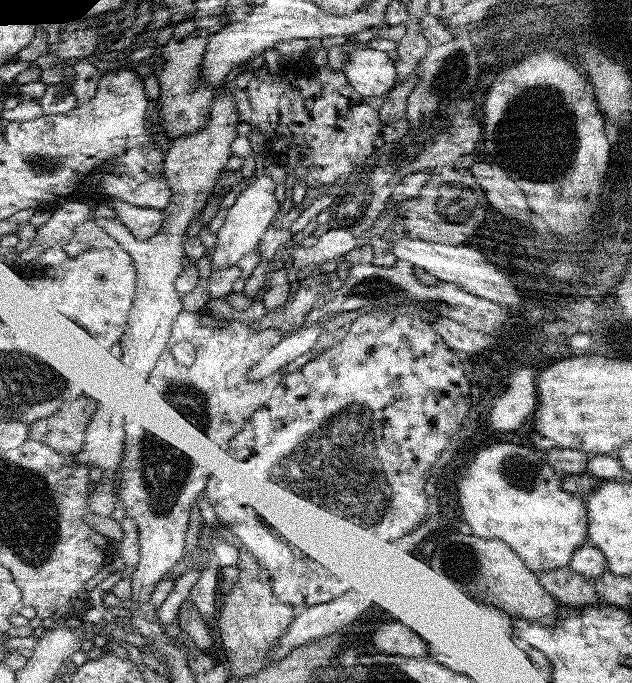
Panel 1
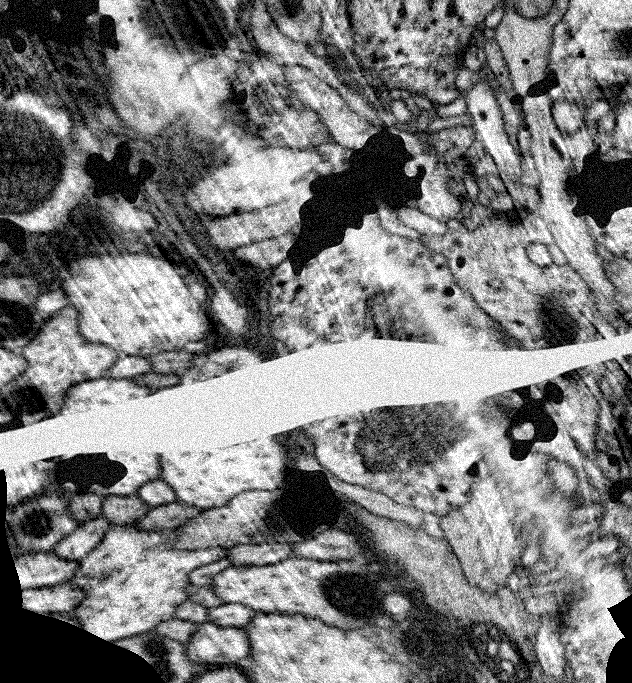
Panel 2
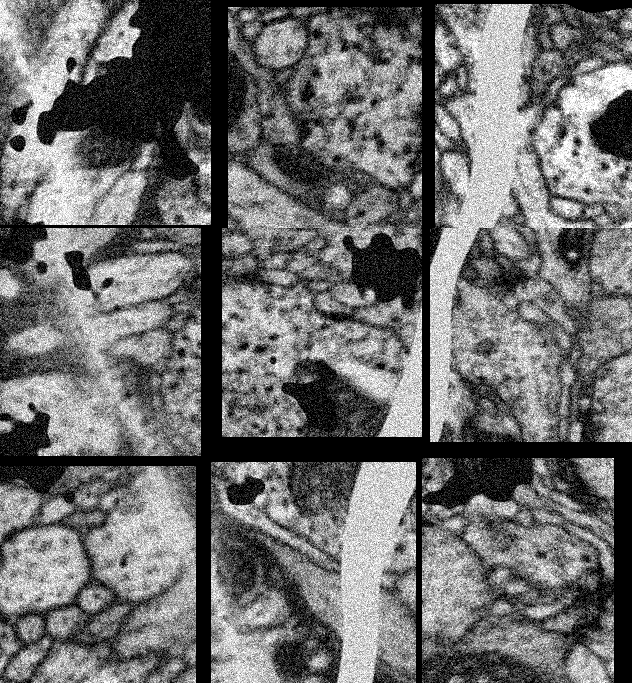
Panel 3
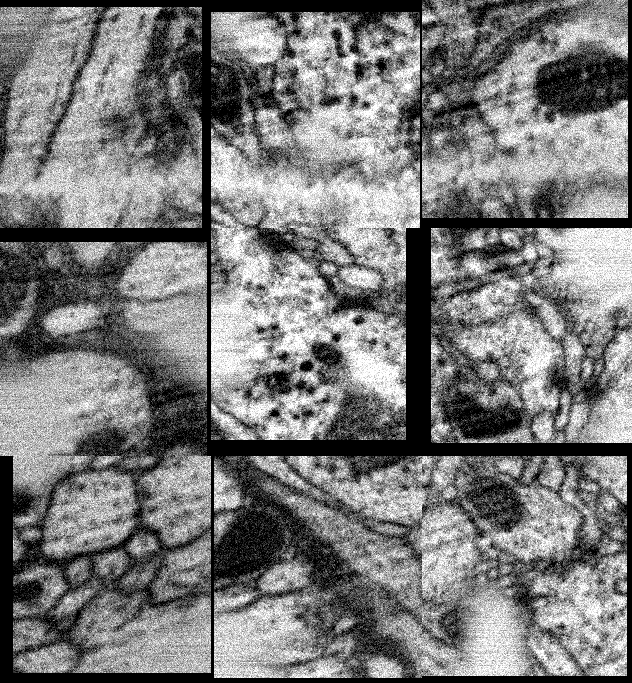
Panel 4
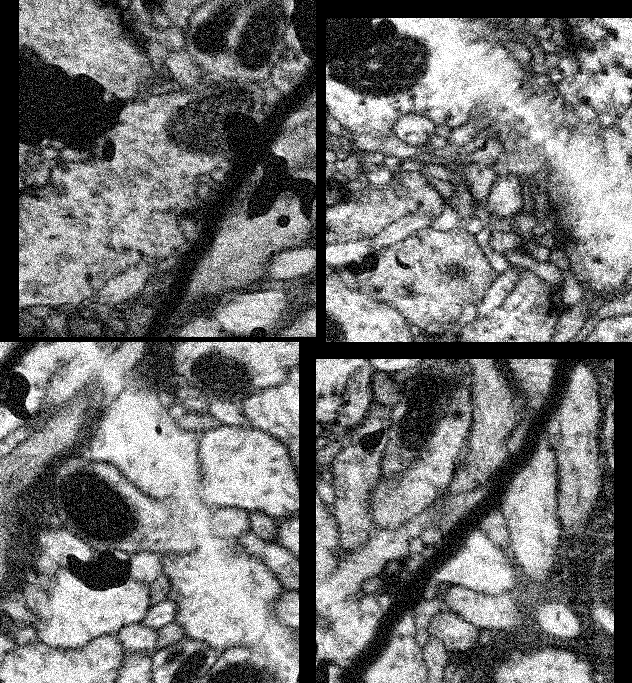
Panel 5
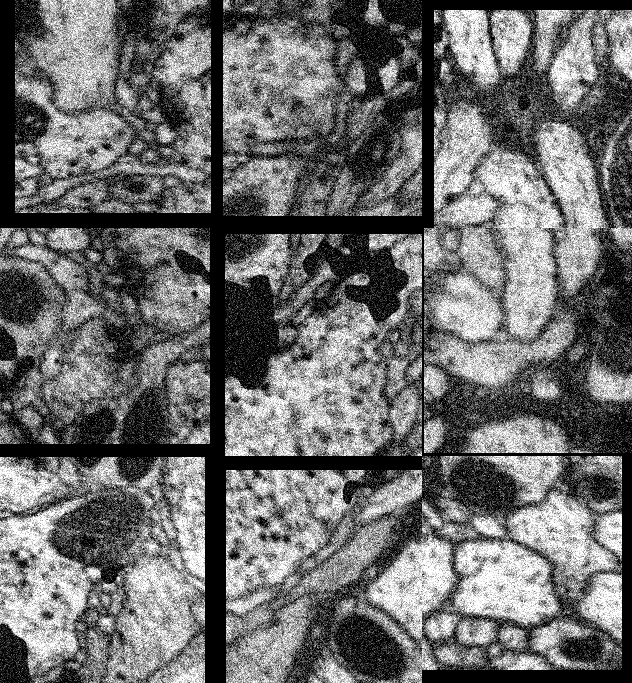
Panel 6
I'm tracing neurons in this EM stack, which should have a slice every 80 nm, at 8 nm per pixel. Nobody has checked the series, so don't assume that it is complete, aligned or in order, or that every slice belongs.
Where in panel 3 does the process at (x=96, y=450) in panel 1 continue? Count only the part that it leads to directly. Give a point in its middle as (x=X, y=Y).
(x=565, y=229)

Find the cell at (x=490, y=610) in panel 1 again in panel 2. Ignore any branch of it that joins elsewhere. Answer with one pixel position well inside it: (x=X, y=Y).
(x=262, y=554)

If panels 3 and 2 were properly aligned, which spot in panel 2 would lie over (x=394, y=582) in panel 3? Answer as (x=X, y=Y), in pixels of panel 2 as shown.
(x=433, y=527)

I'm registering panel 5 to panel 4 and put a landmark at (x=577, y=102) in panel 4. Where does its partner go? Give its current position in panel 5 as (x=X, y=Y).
(x=382, y=80)

